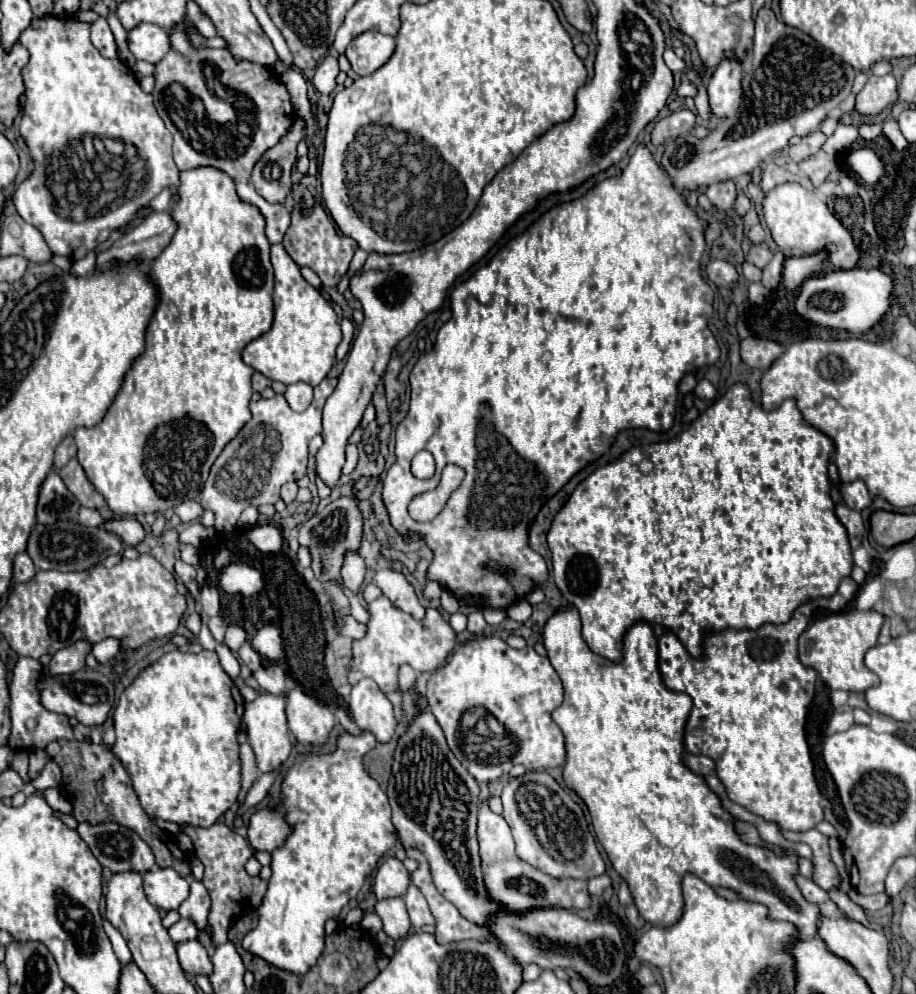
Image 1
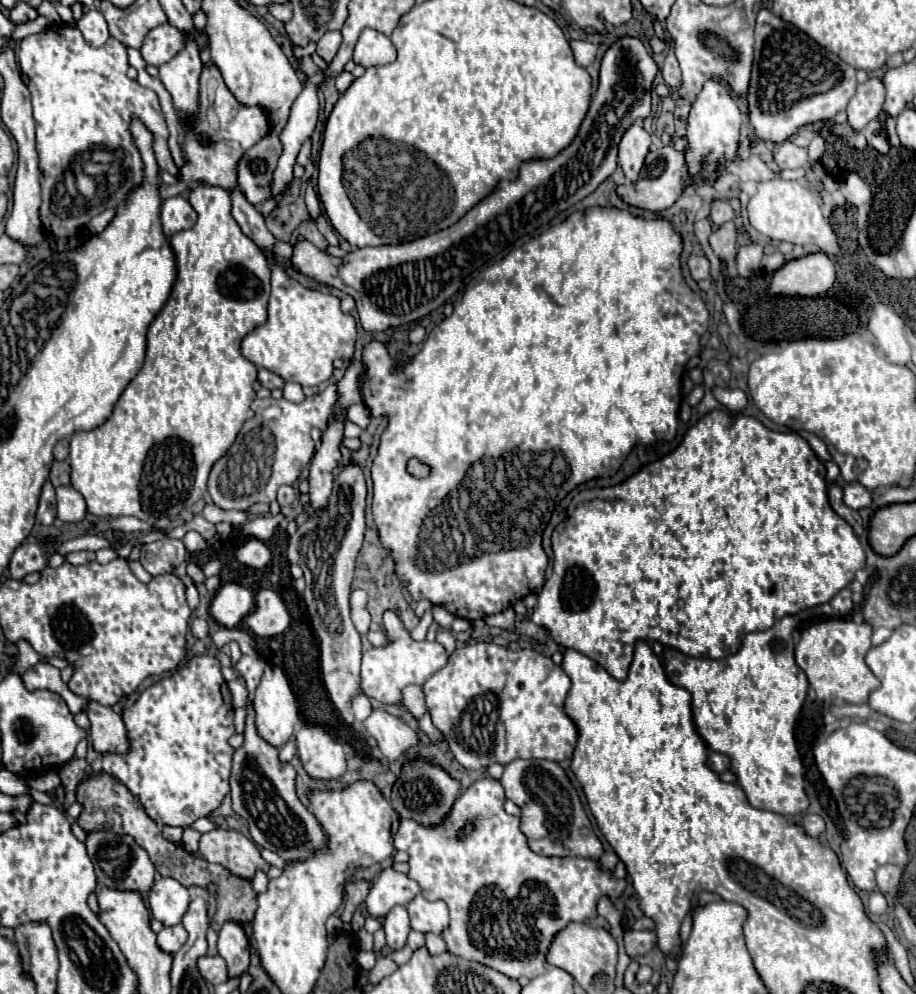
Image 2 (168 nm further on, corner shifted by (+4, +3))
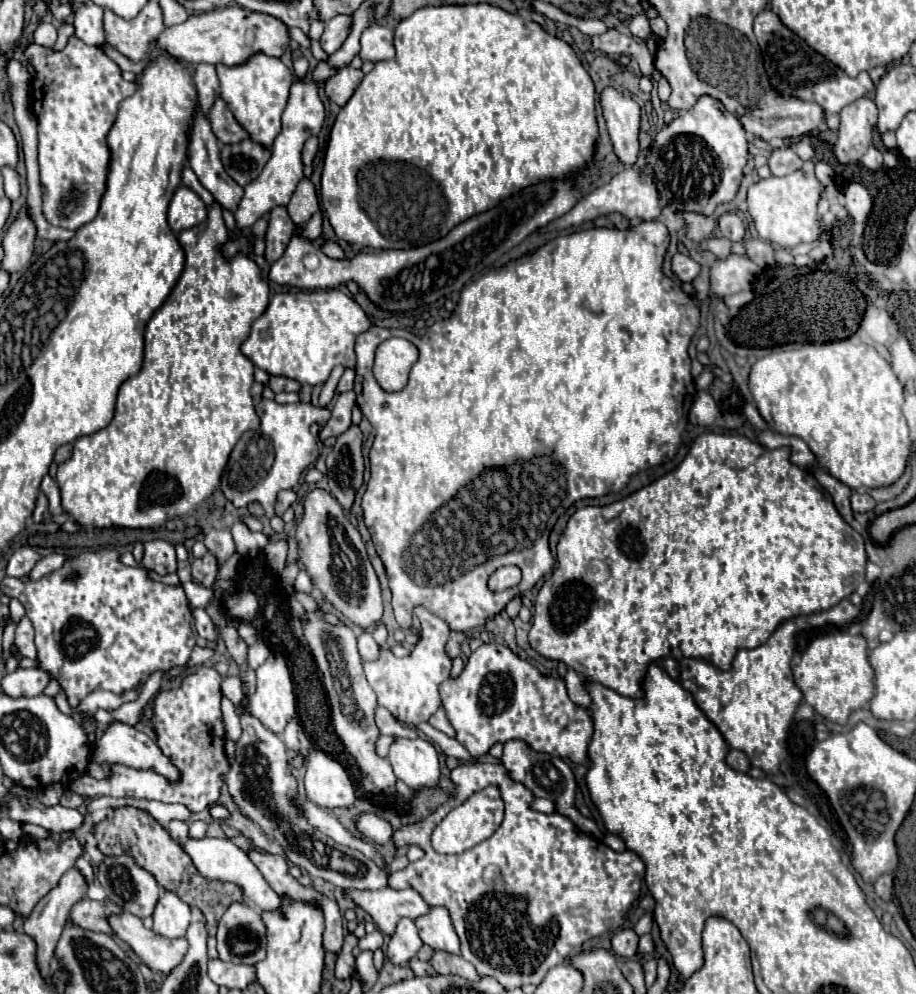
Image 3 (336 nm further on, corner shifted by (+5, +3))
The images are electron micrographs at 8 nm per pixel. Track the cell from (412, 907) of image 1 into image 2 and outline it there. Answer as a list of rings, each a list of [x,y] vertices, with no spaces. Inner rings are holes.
[[[417,894],[409,904],[407,912],[411,918],[411,928],[419,932],[441,934],[449,924],[449,910],[441,902],[429,902],[421,894]]]

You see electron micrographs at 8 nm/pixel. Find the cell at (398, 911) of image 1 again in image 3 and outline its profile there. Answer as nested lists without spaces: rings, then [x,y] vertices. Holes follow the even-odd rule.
[[[400,920],[394,936],[388,942],[386,956],[396,966],[408,966],[408,962],[422,948],[422,940],[418,936],[418,928],[412,920]]]

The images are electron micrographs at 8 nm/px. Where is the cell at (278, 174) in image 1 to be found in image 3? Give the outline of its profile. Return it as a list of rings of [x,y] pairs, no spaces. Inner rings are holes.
[[[242,140],[236,144],[224,144],[220,150],[220,158],[226,174],[240,186],[250,184],[262,172],[268,162],[270,150],[262,148],[252,140]]]

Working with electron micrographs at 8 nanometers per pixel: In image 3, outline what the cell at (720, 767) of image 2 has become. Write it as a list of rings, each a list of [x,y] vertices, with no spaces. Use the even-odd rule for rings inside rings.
[[[730,750],[728,756],[726,756],[726,762],[728,762],[730,768],[734,768],[738,772],[748,772],[752,768],[748,756],[742,750]]]

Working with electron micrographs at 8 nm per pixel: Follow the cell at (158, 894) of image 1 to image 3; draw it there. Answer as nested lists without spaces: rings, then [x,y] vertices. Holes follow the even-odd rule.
[[[164,890],[154,910],[154,932],[166,938],[182,938],[190,924],[190,906],[176,894]]]

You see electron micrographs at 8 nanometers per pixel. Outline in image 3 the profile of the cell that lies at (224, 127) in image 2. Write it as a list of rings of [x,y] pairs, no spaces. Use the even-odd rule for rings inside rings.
[[[216,98],[214,106],[210,110],[210,124],[212,124],[212,130],[214,130],[216,138],[222,144],[234,144],[234,142],[240,142],[240,140],[248,138],[246,130],[236,122],[236,118],[226,108],[222,98]]]

